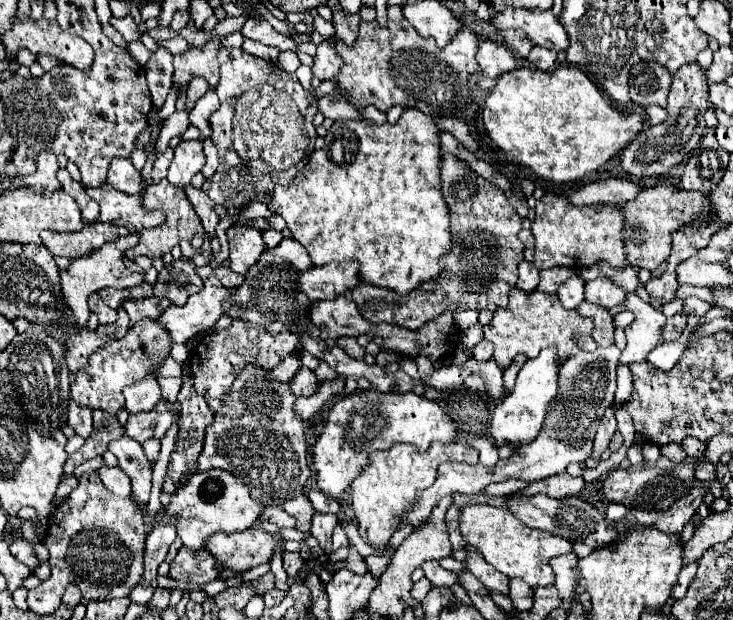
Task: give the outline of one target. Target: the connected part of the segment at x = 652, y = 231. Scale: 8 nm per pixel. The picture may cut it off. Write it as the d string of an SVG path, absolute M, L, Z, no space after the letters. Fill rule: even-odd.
M659 184L641 190L633 200L625 202L625 206L621 208L625 214L623 238L625 238L629 264L637 268L655 270L671 254L671 234L683 226L701 226L701 224L705 226L705 222L713 218L709 206L711 200L707 194L681 190L671 184Z

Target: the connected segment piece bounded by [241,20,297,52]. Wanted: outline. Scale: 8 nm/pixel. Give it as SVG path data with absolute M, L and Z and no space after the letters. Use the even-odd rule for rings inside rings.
M247 20L247 22L243 24L243 30L241 30L241 32L245 34L245 38L257 40L257 42L267 44L267 46L277 46L277 48L281 48L281 50L293 50L293 52L295 52L295 48L297 48L297 44L295 44L293 38L287 38L287 36L275 32L273 26L271 26L269 22L265 22L265 20L261 20L261 22L257 22L257 20Z

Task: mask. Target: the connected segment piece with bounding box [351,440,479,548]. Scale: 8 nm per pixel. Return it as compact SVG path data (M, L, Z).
M453 440L451 444L435 442L425 452L413 448L411 444L397 444L385 452L369 454L369 464L351 484L351 502L361 538L373 548L385 548L395 532L395 518L409 510L409 504L413 504L413 500L417 500L417 496L435 482L437 466L449 460L477 464L479 454L473 446L461 440Z

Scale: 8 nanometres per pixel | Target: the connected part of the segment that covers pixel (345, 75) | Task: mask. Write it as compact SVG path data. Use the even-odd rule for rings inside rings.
M315 16L313 28L323 38L333 37L336 50L343 58L339 74L333 80L321 82L315 92L317 98L335 92L353 106L375 106L381 112L393 106L409 106L433 116L463 116L471 108L471 90L467 84L469 76L477 74L481 68L475 60L479 40L467 26L443 48L437 48L435 40L417 36L405 20L389 22L385 28L377 26L377 22L361 22L359 36L351 48L337 38L333 24L325 22L321 16Z

